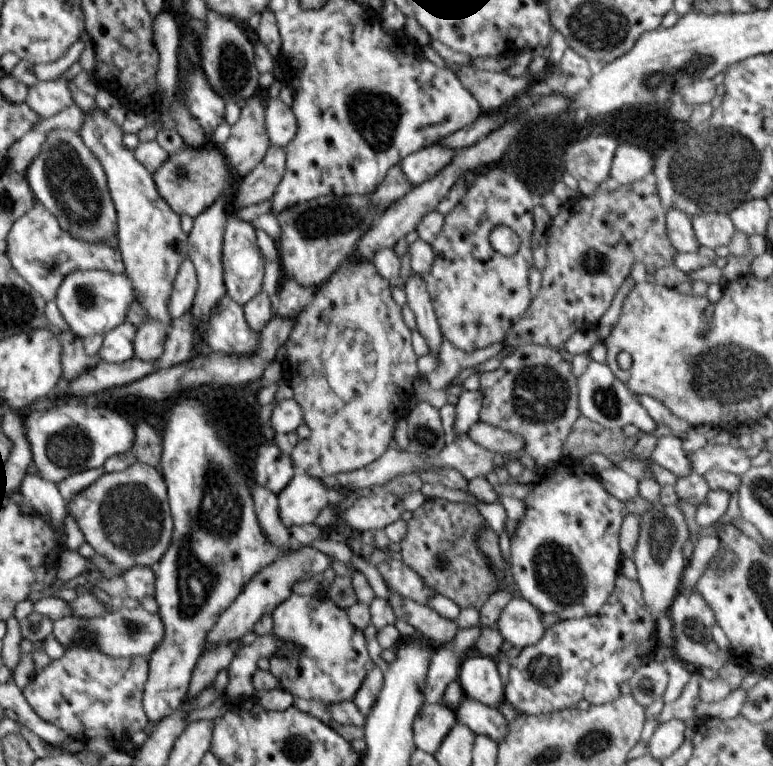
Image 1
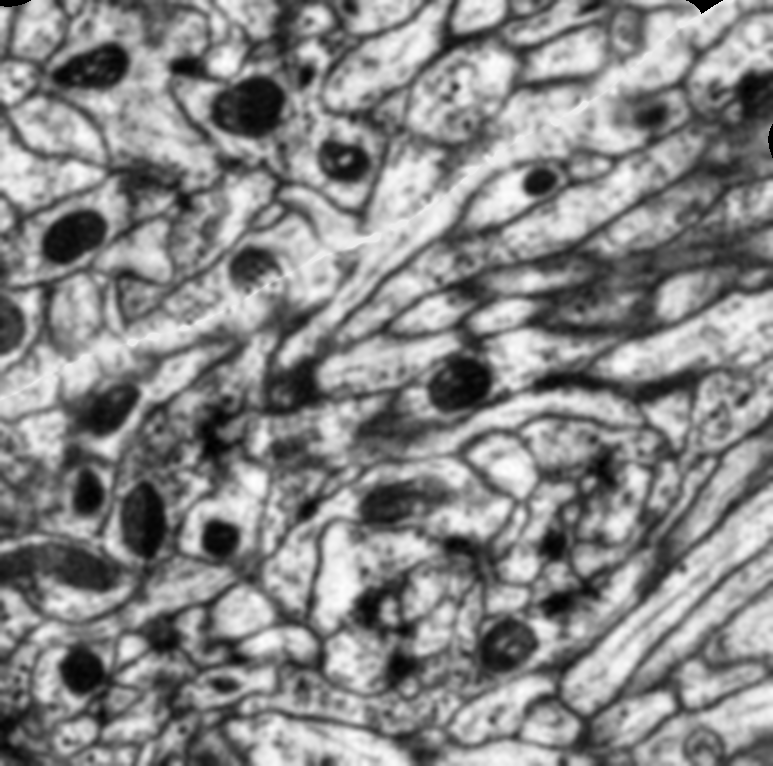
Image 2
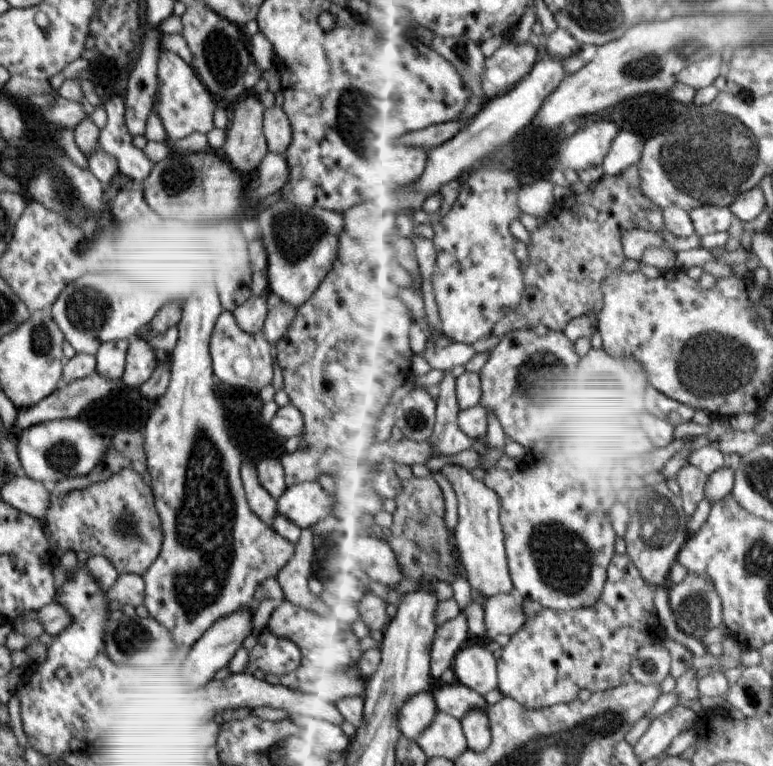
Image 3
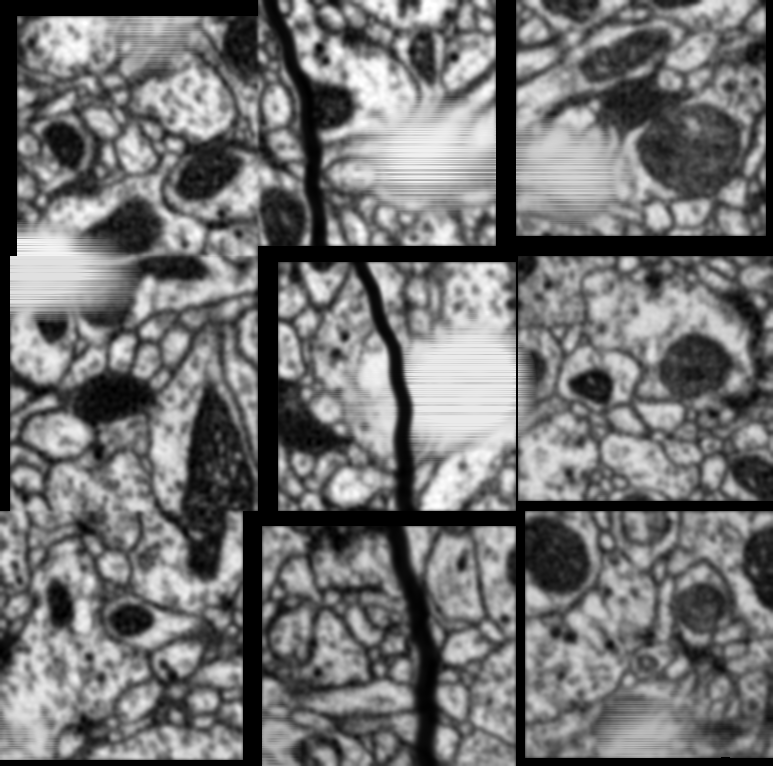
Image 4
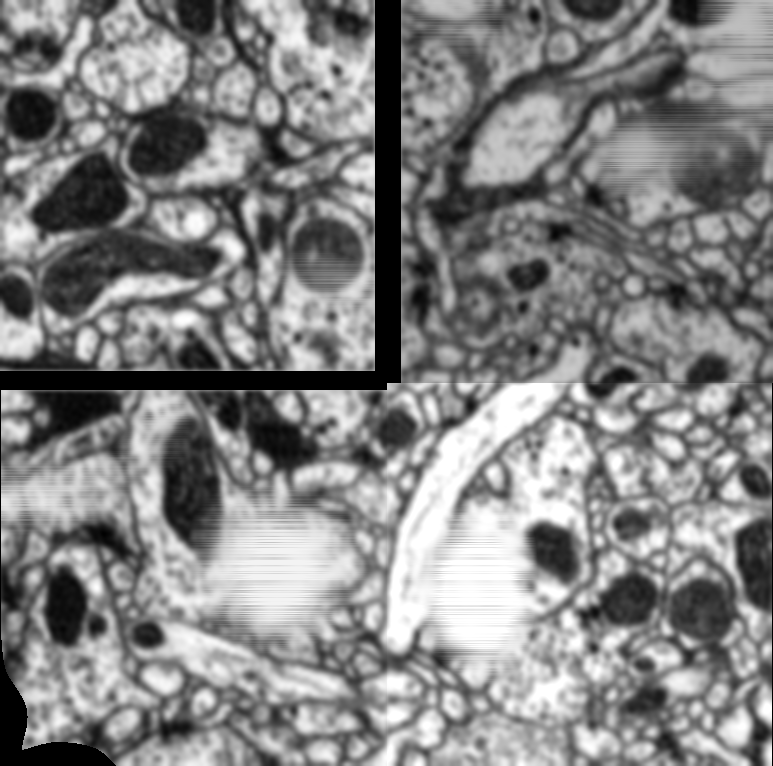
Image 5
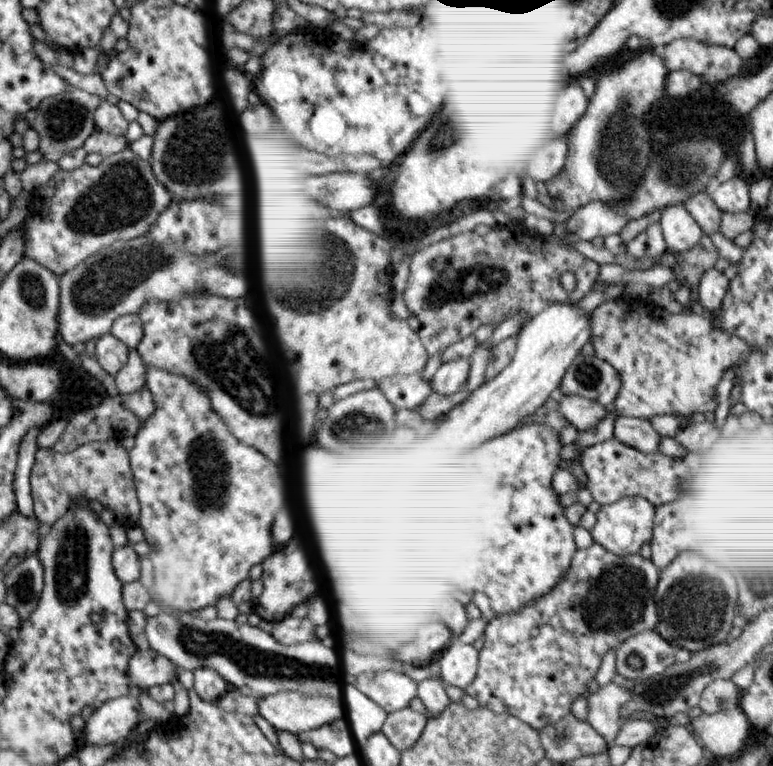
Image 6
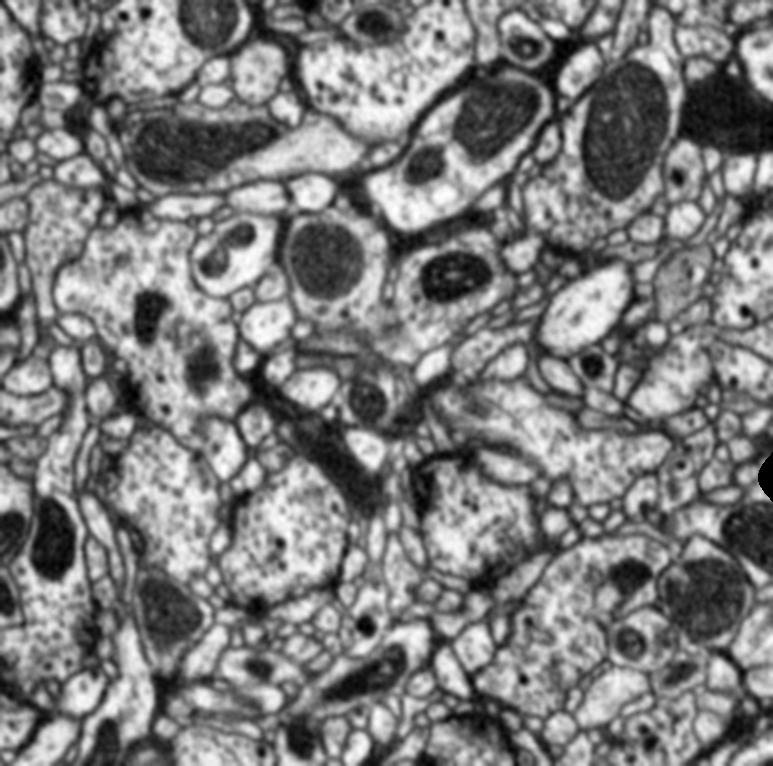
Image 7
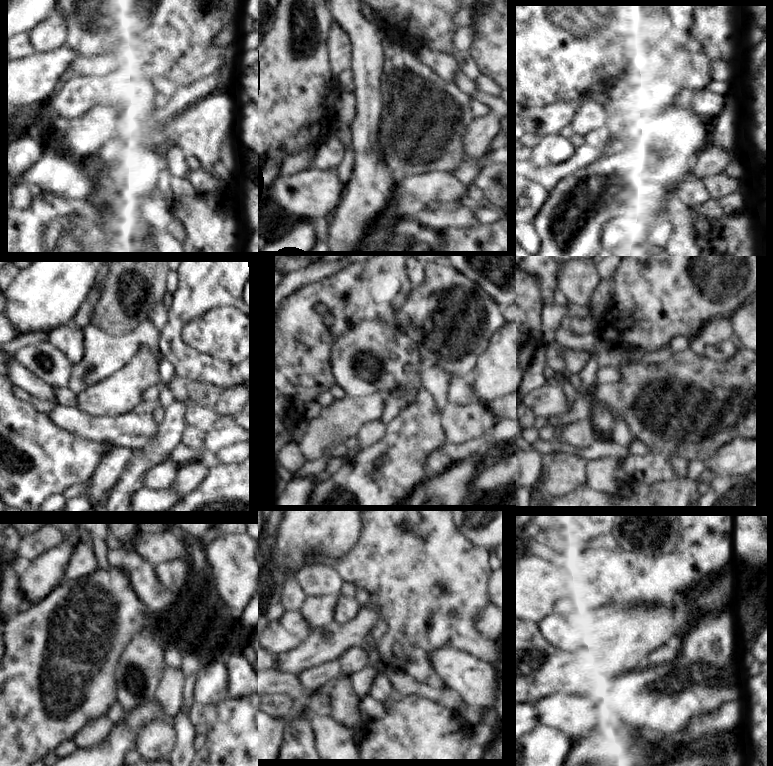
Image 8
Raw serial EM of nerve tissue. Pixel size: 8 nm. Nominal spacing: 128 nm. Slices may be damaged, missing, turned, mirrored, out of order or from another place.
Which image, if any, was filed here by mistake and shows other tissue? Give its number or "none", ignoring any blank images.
2

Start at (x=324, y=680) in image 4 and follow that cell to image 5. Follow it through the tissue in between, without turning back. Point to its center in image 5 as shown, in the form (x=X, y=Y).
(x=295, y=644)

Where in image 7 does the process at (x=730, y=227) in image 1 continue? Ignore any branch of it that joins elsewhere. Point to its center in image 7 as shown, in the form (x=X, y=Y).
(x=684, y=220)

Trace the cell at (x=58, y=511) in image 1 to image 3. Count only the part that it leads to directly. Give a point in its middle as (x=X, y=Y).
(x=25, y=495)

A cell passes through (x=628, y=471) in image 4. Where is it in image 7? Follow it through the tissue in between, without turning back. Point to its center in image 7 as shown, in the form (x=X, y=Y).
(x=601, y=465)

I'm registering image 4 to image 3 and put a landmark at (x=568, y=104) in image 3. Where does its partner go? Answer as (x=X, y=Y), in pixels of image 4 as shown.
(x=548, y=97)

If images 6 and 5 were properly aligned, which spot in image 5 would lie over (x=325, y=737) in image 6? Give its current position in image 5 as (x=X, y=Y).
(x=313, y=747)

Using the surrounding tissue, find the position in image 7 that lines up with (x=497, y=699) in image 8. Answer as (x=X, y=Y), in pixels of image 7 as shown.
(x=232, y=444)

